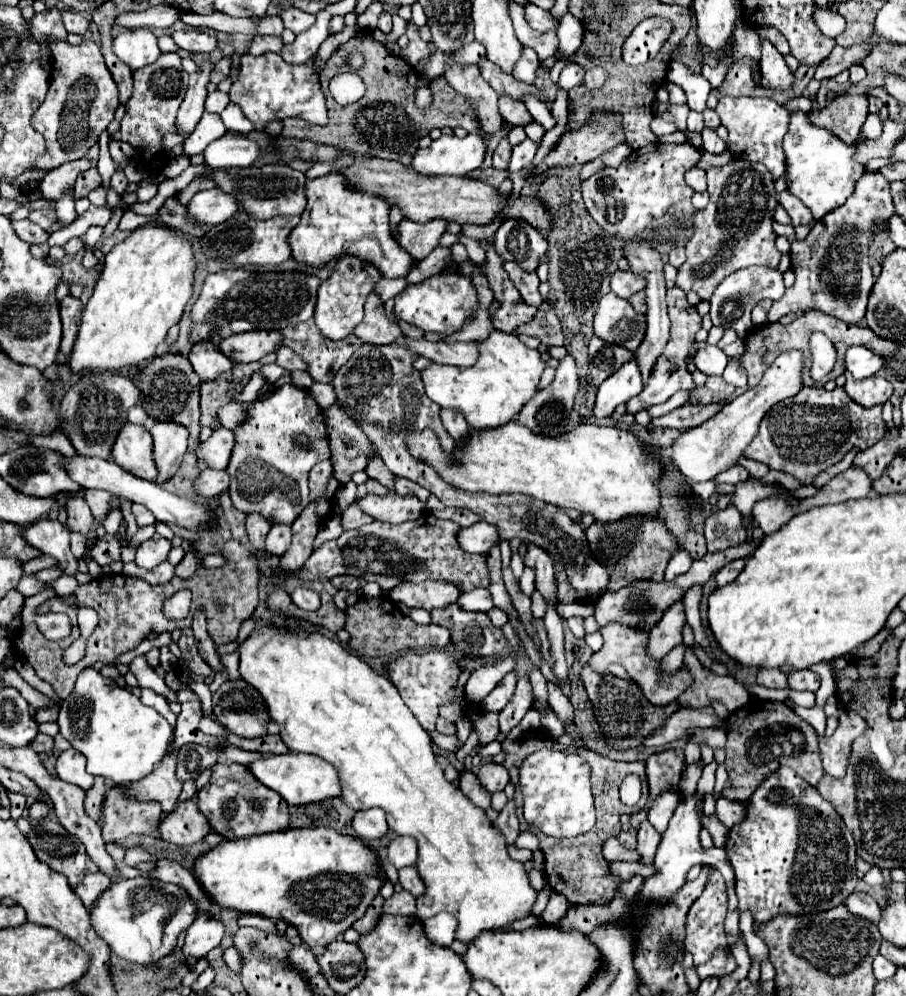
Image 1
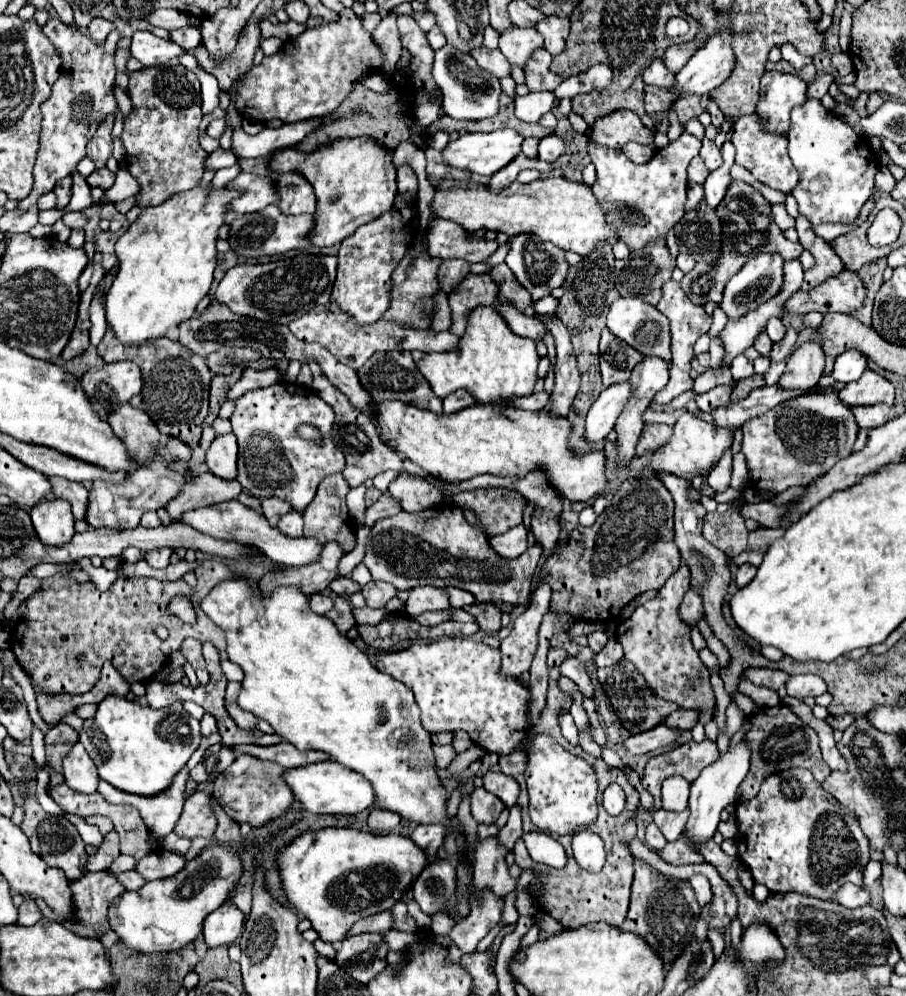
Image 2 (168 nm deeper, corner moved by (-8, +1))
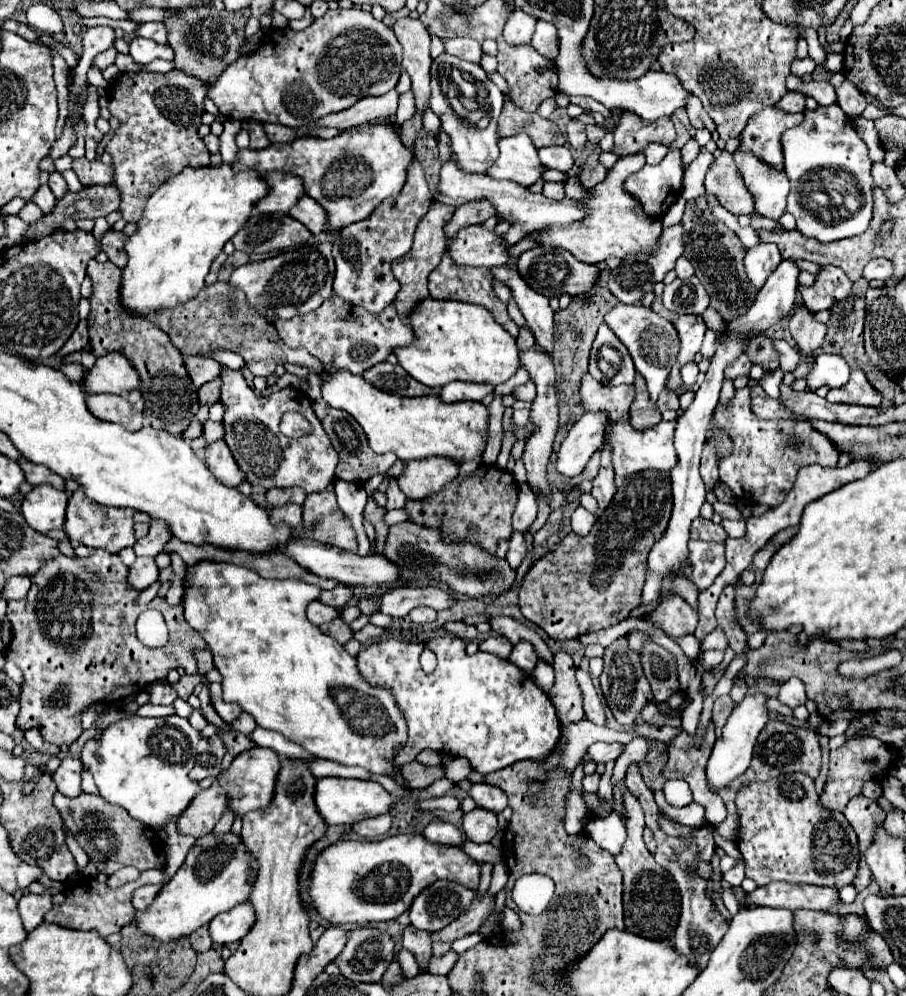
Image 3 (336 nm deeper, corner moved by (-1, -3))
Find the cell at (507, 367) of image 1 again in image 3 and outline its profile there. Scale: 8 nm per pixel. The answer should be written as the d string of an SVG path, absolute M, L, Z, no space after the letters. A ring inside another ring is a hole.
M432 297L424 299L416 313L410 317L410 327L416 333L416 339L406 345L398 347L394 353L398 355L398 363L420 383L426 387L444 387L452 381L470 381L470 383L486 383L486 385L502 385L506 383L522 365L518 357L516 339L488 313L488 309L472 303L460 301L436 301Z

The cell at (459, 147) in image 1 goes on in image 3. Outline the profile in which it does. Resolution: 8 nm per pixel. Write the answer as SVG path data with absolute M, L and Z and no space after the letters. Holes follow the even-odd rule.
M520 133L514 137L502 137L498 139L498 147L500 157L494 161L492 169L488 169L488 177L510 179L526 187L540 179L542 163L528 135Z

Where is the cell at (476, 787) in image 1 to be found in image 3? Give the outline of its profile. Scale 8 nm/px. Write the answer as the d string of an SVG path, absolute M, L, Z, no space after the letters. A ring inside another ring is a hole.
M472 809L462 817L464 833L474 843L488 843L498 833L496 813L488 813L488 809Z

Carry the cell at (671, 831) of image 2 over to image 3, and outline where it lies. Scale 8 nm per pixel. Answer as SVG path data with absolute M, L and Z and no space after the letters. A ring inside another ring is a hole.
M654 787L654 797L656 797L656 803L658 803L658 809L664 817L680 823L680 825L688 825L688 827L700 827L702 821L704 821L704 807L698 805L698 803L690 803L686 807L672 807L664 801L664 795L662 795L662 789L660 787Z

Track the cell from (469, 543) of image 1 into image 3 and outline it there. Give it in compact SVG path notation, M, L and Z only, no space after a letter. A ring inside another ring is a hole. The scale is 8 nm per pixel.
M514 531L512 537L510 537L510 547L508 547L508 553L506 553L506 559L508 563L518 569L518 565L522 563L524 555L526 555L528 547L526 547L526 541L524 541L524 535L520 531Z

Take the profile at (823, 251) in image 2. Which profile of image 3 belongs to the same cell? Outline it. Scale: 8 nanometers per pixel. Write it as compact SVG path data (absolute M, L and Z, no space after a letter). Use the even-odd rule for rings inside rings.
M824 265L816 273L814 285L810 285L810 287L800 285L798 291L800 291L802 299L804 299L804 305L810 311L816 313L816 311L830 309L830 305L834 301L840 301L840 299L848 297L850 287L852 287L852 281L842 273L840 267Z

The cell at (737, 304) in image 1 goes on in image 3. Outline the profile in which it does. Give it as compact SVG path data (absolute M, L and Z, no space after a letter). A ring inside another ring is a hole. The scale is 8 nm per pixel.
M772 243L754 245L752 249L748 249L748 253L744 257L744 267L746 267L748 281L756 289L760 289L780 261L782 261L782 255L776 249L776 245L772 245Z

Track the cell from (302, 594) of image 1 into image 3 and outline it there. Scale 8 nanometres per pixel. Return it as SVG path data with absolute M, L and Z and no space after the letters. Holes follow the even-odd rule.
M318 599L308 605L306 613L308 613L310 623L314 623L314 625L322 625L322 623L328 623L328 621L332 621L334 617L338 617L338 611L336 611L334 607L328 607L328 605L320 603Z

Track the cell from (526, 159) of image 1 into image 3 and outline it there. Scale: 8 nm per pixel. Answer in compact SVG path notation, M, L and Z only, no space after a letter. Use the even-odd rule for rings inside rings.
M542 147L538 149L538 157L542 161L542 165L558 169L558 171L570 171L570 167L574 165L572 153L568 147Z

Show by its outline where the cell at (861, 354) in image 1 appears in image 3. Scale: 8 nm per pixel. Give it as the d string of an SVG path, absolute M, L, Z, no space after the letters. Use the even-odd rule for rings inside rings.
M818 355L816 365L808 375L808 387L842 387L848 383L850 365L840 355Z

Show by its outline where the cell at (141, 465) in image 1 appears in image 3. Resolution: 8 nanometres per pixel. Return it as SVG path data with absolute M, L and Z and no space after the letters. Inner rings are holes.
M86 395L86 405L100 421L124 425L128 431L140 431L144 425L142 413L134 411L122 395Z

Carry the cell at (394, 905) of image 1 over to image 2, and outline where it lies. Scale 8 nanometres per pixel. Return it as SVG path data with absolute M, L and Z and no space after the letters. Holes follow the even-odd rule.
M383 911L383 913L377 913L377 915L371 915L371 917L365 917L365 919L355 921L353 927L349 929L347 937L359 935L359 933L385 933L385 931L391 929L391 925L393 925L391 913L389 911Z

